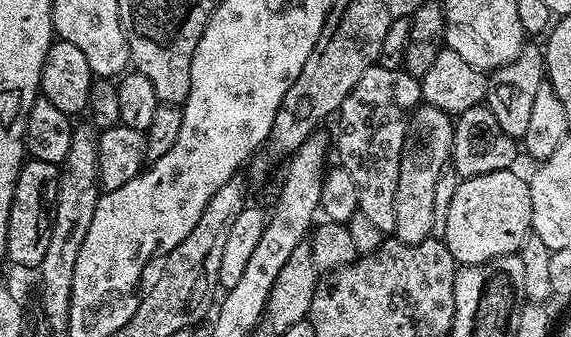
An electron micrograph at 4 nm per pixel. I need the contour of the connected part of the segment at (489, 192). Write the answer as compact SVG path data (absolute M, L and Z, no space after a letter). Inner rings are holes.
M516 170L483 173L479 177L461 179L455 189L455 195L447 210L447 229L444 243L458 265L489 263L501 255L515 255L520 252L525 240L529 238L533 222L531 221L531 189L528 178L516 175Z

